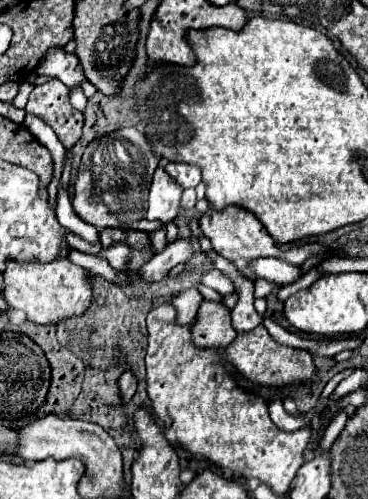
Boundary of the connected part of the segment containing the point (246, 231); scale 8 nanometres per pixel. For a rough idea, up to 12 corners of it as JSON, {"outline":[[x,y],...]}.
{"outline":[[208,209],[200,227],[214,249],[250,281],[260,257],[302,265],[322,245],[278,249],[254,213]]}

